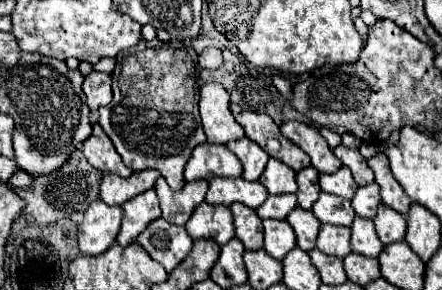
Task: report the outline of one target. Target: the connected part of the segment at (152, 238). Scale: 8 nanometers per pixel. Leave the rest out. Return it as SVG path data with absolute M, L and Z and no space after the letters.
M164 219L152 221L136 241L148 251L154 261L162 263L168 273L176 269L176 265L180 265L184 257L188 257L188 251L192 251L194 245L184 227L172 225Z

